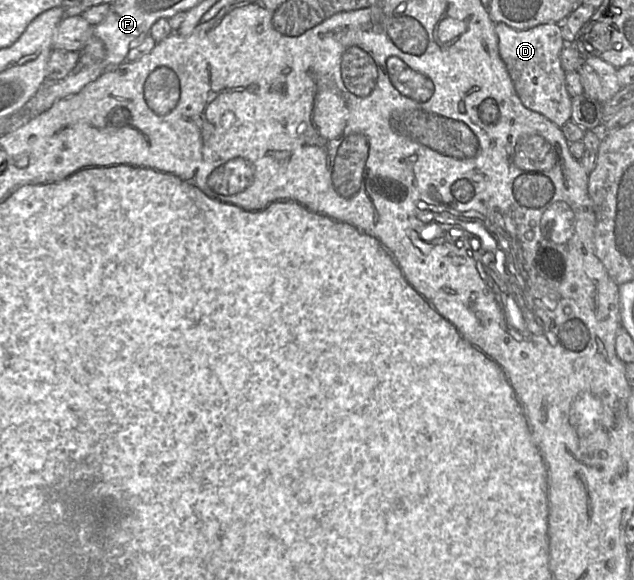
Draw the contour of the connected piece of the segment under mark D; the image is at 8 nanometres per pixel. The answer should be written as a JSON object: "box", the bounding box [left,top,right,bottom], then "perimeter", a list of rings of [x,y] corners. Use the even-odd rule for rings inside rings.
{"box":[494,23,572,128],"perimeter":[[[496,23],[494,30],[499,54],[523,105],[561,128],[571,119],[572,100],[566,90],[565,71],[560,61],[560,53],[566,46],[561,24],[545,23],[527,30],[516,30],[504,23]]]}

